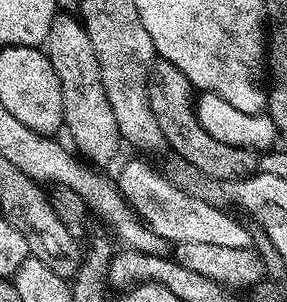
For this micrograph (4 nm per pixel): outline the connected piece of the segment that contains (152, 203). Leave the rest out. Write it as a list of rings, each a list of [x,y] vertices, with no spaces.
[[[125,162],[115,174],[117,187],[121,190],[129,209],[153,233],[166,243],[176,244],[196,240],[206,244],[223,244],[227,248],[246,248],[245,230],[224,209],[214,206],[204,197],[192,198],[177,186],[156,174],[145,162]]]

